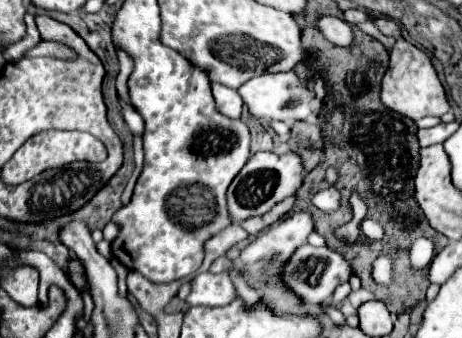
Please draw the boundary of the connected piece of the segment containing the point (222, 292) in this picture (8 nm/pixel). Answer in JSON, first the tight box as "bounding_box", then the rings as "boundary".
{"bounding_box":[188,271,238,307],"boundary":[[[228,271],[222,273],[200,273],[192,281],[192,293],[188,295],[190,305],[208,305],[208,307],[224,307],[238,299],[234,283]]]}

